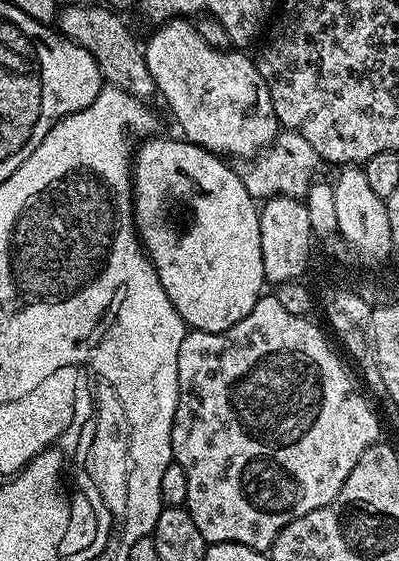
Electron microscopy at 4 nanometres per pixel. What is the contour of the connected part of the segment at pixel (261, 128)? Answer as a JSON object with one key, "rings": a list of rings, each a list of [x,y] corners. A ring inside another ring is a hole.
{"rings":[[[174,19],[172,21],[166,21],[158,24],[157,29],[149,37],[149,42],[146,40],[143,45],[143,52],[145,54],[145,62],[147,67],[151,71],[151,79],[158,94],[162,93],[165,96],[165,101],[169,104],[169,109],[173,112],[173,117],[177,120],[177,125],[182,129],[184,140],[190,141],[192,145],[198,145],[204,149],[209,150],[211,153],[218,155],[226,155],[230,153],[233,157],[239,157],[238,159],[250,159],[262,150],[268,148],[270,144],[276,139],[279,132],[279,122],[277,116],[273,114],[273,104],[271,103],[271,95],[267,91],[267,83],[263,79],[263,75],[259,75],[257,70],[256,60],[252,56],[249,57],[245,54],[245,51],[230,51],[229,49],[216,49],[210,47],[207,42],[201,38],[197,33],[196,24],[189,19]]]}

